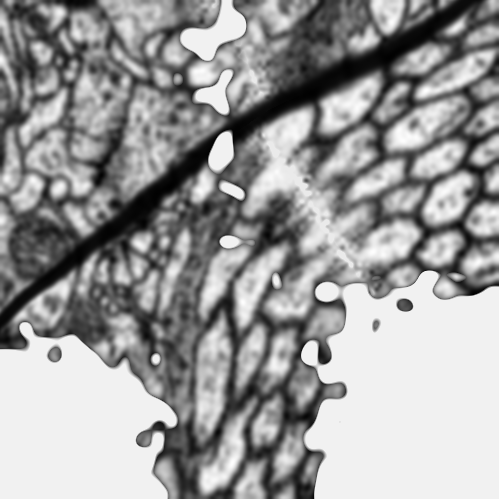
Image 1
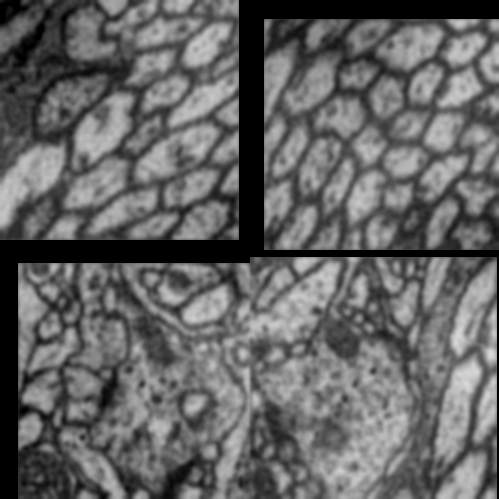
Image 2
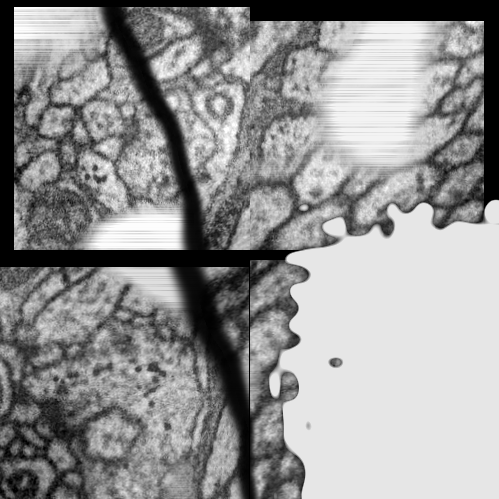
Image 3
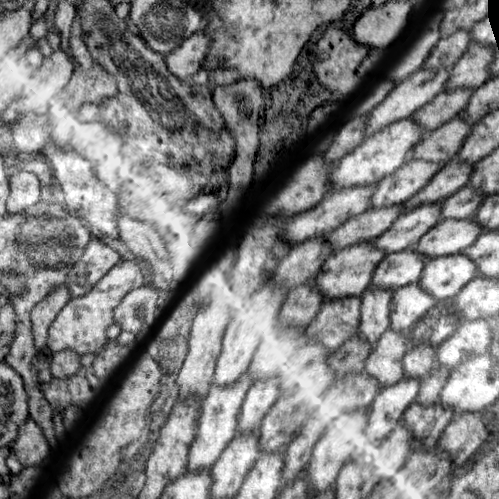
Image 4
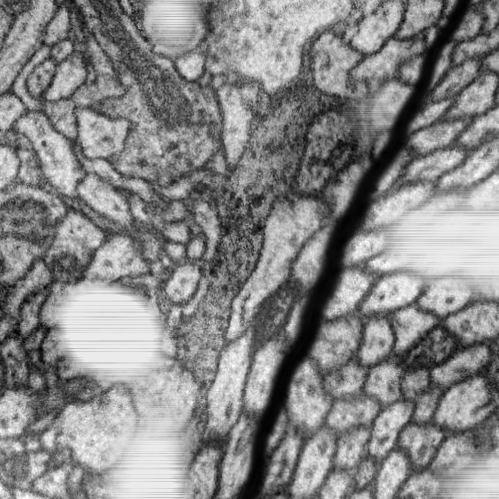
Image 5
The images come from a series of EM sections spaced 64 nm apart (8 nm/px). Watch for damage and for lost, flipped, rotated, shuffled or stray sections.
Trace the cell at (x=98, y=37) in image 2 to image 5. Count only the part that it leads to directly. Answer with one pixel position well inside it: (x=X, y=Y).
(x=331, y=59)

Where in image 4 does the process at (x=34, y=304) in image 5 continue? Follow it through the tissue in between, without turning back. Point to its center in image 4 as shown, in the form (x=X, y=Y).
(x=43, y=314)

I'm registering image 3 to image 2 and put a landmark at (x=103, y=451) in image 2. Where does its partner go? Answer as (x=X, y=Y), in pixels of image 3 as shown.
(x=125, y=189)

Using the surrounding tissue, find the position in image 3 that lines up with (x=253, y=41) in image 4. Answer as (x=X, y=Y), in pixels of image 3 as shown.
(x=238, y=49)

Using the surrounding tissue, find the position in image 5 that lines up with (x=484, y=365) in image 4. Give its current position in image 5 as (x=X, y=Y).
(x=488, y=378)

